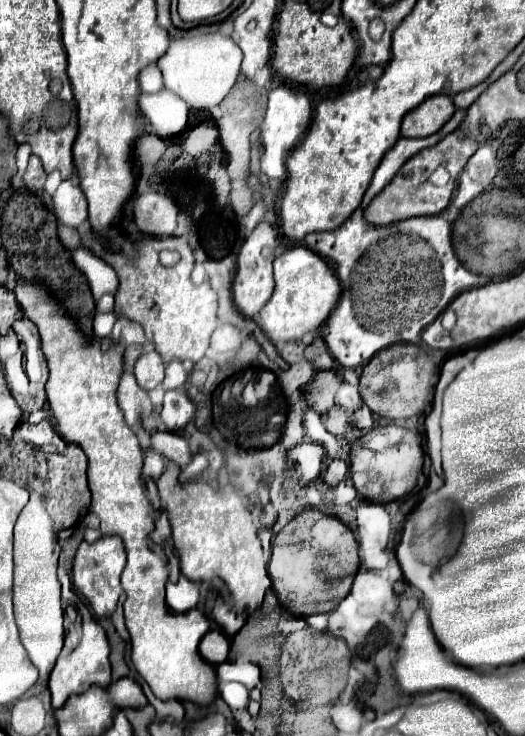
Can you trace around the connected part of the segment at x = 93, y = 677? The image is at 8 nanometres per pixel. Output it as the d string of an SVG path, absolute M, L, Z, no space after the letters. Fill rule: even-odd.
M66 573L66 581L62 583L62 599L66 601L74 601L82 613L82 639L78 643L78 647L70 653L70 655L62 655L58 657L52 675L50 675L50 693L52 693L52 705L54 709L58 709L58 705L64 705L72 695L80 695L84 691L90 689L90 685L98 685L98 687L108 687L112 683L110 677L110 645L106 639L106 631L100 627L100 623L96 623L96 619L92 617L92 613L88 611L88 607L82 603L82 599L76 595L74 585L72 585L72 575Z

